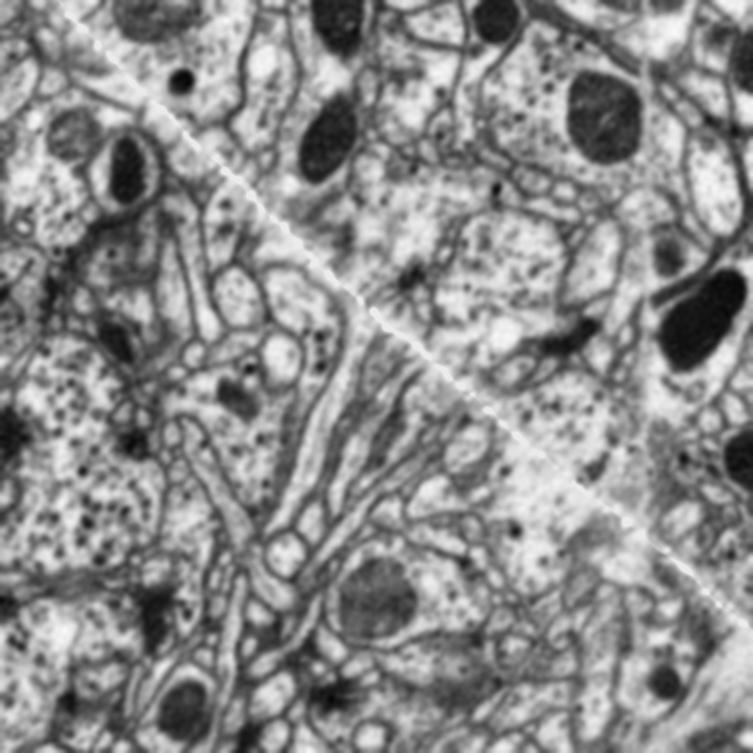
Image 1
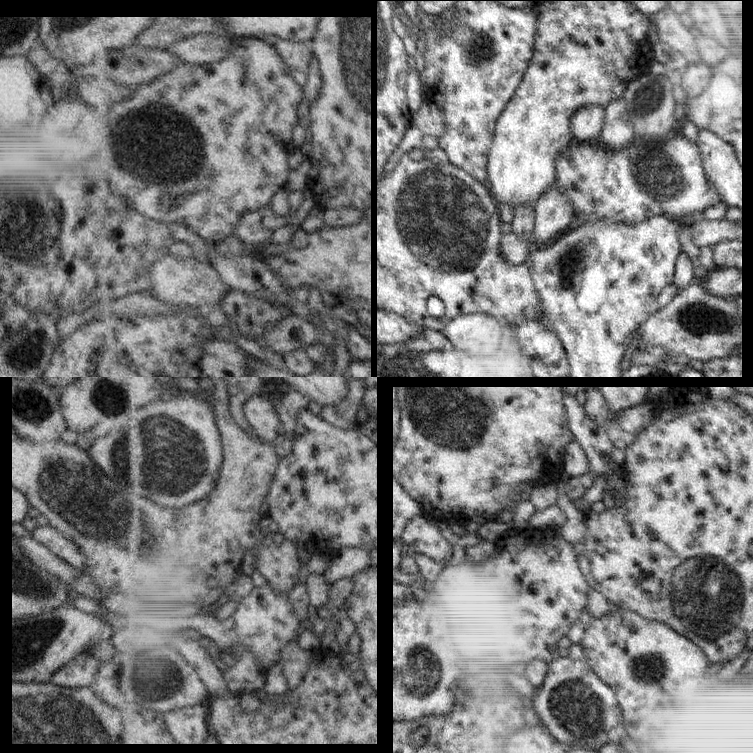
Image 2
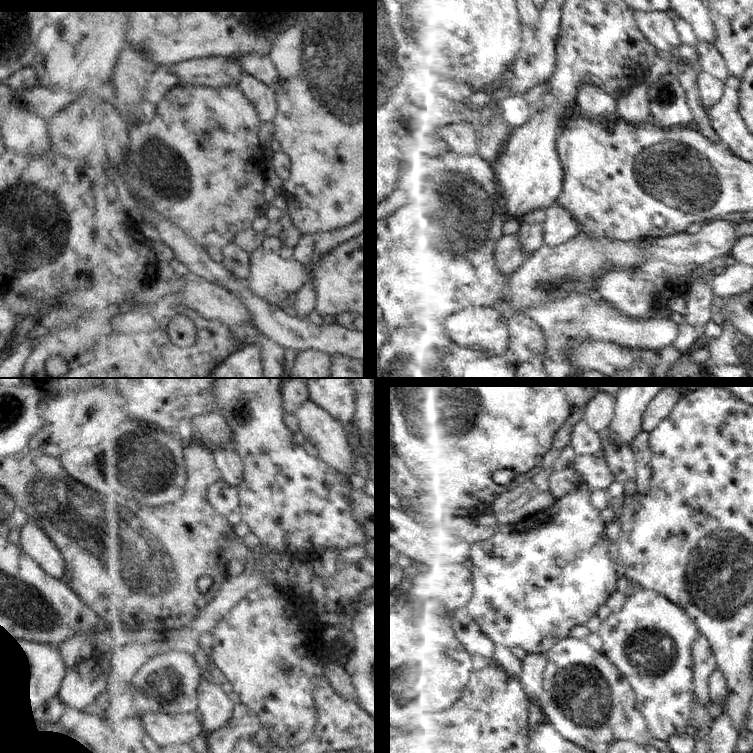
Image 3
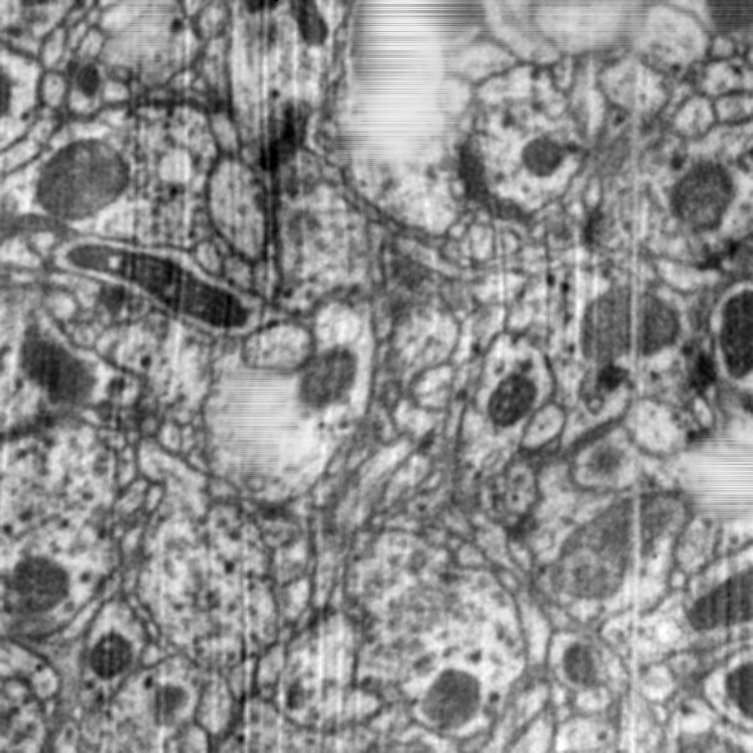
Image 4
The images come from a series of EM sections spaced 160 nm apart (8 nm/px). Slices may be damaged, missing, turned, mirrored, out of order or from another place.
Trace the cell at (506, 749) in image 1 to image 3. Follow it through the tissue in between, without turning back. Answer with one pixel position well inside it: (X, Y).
(165, 729)

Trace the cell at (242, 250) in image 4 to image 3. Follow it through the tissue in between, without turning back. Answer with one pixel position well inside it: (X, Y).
(601, 43)

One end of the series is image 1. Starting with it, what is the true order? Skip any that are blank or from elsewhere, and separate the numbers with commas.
1, 2, 3, 4

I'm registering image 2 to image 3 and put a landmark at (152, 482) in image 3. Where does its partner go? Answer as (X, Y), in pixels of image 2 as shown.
(181, 475)

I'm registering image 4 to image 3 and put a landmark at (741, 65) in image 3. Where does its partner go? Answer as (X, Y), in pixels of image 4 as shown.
(23, 64)

